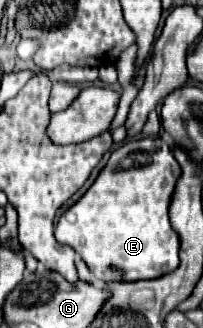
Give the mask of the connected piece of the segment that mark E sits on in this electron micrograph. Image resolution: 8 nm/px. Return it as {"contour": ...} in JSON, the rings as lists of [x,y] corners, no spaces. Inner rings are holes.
{"contour":[[[160,136],[124,142],[88,192],[60,216],[56,240],[74,248],[94,276],[106,282],[146,280],[174,270],[180,238],[170,226],[168,206],[180,174],[180,164]]]}

